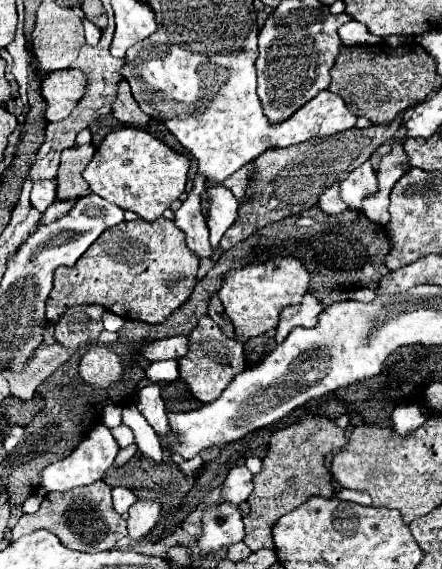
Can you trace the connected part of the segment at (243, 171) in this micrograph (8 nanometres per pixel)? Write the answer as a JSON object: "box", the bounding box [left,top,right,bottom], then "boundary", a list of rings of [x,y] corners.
{"box":[224,162,254,202],"boundary":[[[248,162],[248,164],[244,164],[238,172],[234,172],[232,176],[230,176],[230,180],[226,180],[224,182],[224,186],[228,188],[228,190],[232,190],[232,194],[242,202],[242,200],[248,200],[246,196],[248,196],[248,182],[254,178],[254,162]]]}

